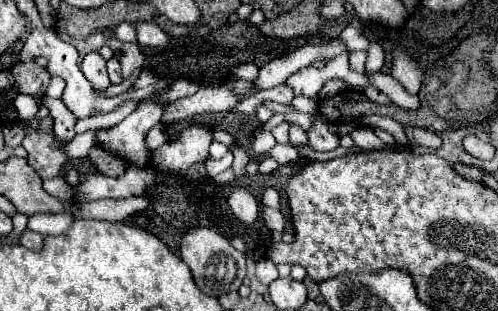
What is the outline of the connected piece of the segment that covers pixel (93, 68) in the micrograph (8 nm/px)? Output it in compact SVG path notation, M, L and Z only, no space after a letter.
M98 52L86 54L80 68L82 68L82 74L92 84L94 90L104 90L106 86L110 86L108 72L106 72L106 60Z

